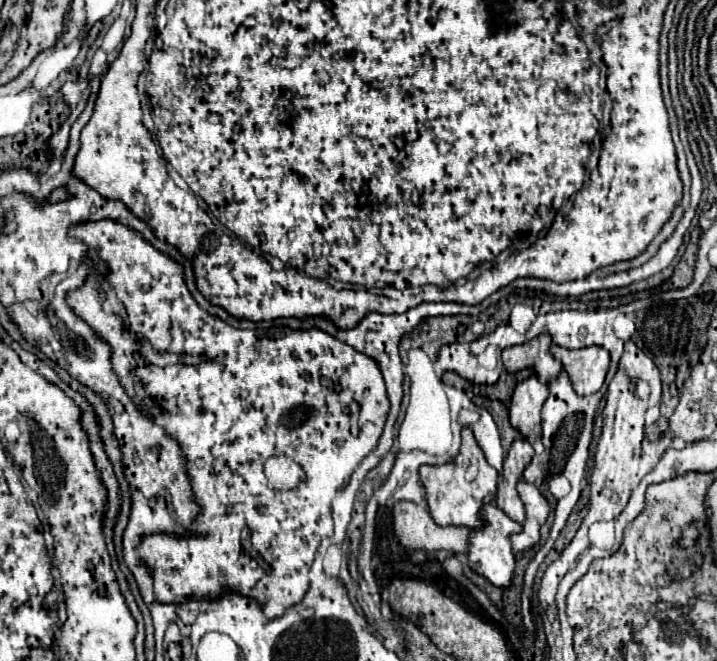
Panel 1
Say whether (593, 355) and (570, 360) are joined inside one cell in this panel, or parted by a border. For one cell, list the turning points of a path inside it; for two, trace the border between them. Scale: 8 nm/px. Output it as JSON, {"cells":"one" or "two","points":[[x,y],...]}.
{"cells":"one","points":[[581,353]]}

